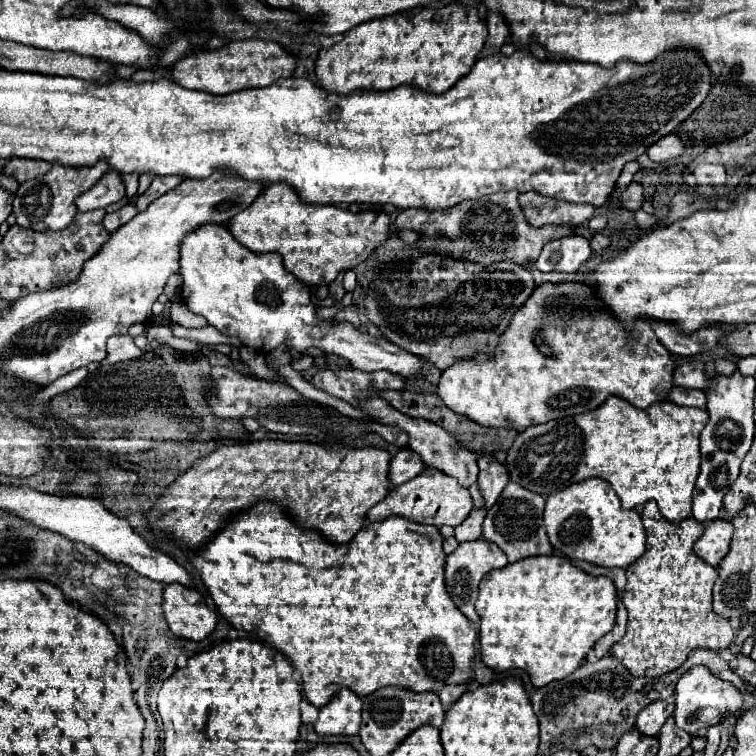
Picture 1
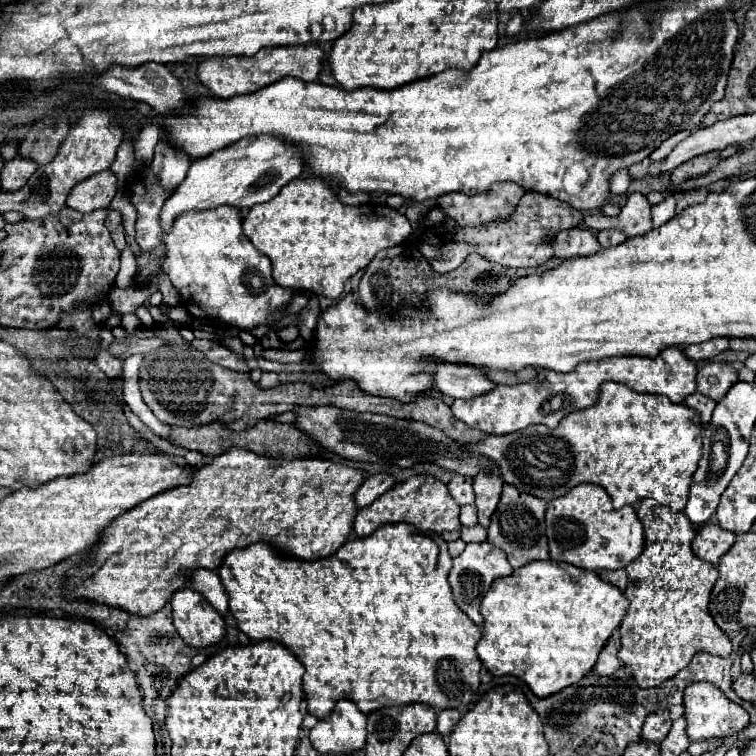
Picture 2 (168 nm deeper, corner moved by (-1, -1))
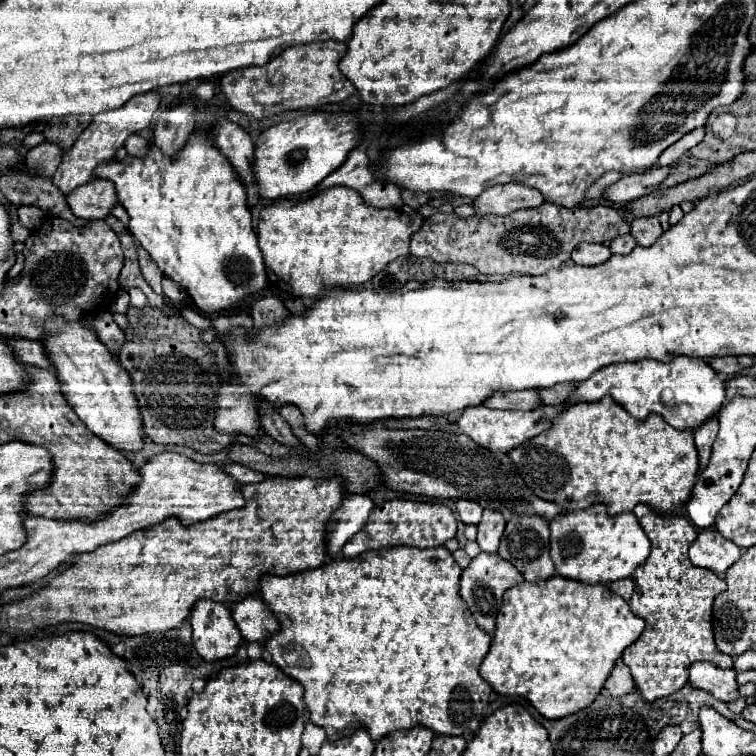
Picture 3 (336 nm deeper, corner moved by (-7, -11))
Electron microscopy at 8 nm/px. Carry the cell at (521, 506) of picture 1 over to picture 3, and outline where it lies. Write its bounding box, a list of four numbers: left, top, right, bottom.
[499,516,555,582]

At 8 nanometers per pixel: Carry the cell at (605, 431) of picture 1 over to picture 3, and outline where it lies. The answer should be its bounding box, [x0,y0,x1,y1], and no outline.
[509,396,699,516]

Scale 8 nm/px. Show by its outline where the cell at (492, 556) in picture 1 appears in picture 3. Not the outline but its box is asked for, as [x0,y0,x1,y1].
[461,552,523,634]

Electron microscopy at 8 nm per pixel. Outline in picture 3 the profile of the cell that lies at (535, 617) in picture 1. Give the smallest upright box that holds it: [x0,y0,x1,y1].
[479,576,645,720]

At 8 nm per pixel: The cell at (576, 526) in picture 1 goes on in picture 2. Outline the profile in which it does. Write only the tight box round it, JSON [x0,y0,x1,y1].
[547,484,645,570]

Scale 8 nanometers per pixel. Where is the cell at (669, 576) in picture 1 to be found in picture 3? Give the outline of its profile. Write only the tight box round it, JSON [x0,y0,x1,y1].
[623,504,733,702]

